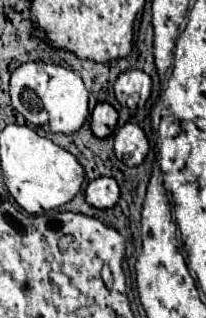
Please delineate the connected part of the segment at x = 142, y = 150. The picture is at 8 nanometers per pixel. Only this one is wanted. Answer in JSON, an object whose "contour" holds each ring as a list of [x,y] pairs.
{"contour":[[[125,124],[115,132],[115,156],[127,166],[139,166],[147,152],[149,142],[137,124]]]}

